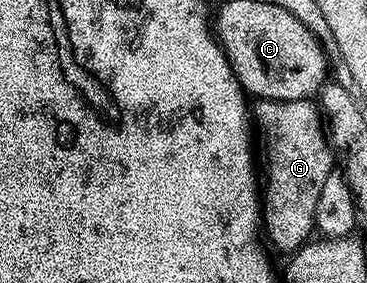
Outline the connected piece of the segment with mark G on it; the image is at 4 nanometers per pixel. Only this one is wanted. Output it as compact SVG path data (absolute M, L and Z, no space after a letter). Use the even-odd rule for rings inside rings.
M259 99L253 105L257 141L263 144L261 173L265 180L261 185L261 225L266 240L271 240L284 255L298 249L316 232L314 213L317 201L324 190L325 179L337 165L336 158L335 161L331 158L333 149L325 136L320 110L311 104L310 100Z

